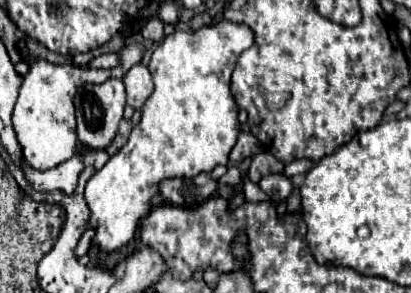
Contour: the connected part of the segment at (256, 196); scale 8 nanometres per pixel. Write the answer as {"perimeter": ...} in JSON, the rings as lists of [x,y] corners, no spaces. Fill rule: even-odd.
{"perimeter":[[[247,173],[243,175],[243,193],[245,199],[250,202],[267,201],[269,196],[264,193],[257,184],[254,184],[248,177]]]}

